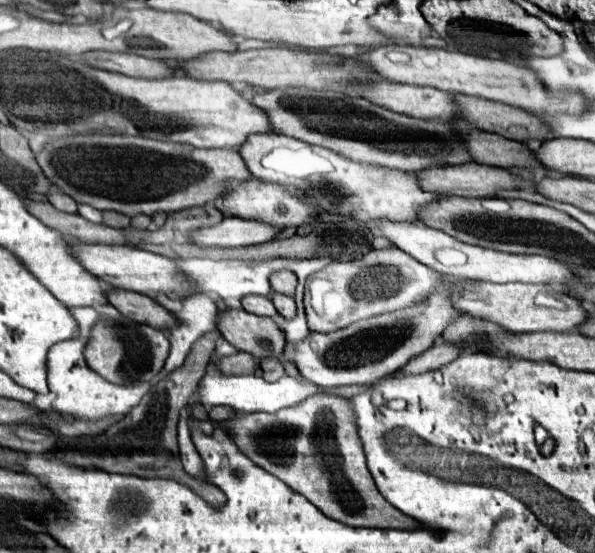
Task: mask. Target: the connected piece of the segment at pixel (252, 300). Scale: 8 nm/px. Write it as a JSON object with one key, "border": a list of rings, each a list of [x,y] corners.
{"border":[[[250,294],[250,296],[244,296],[240,302],[242,302],[242,308],[246,312],[252,312],[256,316],[274,316],[276,314],[274,304],[266,296],[254,296],[254,294]]]}

